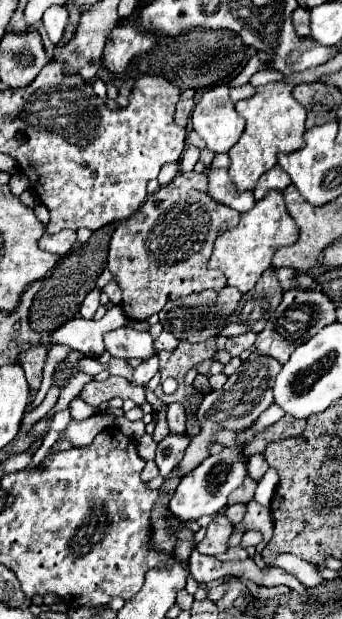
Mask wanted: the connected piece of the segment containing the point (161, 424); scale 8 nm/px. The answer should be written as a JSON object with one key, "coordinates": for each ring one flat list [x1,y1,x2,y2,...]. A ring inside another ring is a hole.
{"coordinates":[[167,405,164,407,164,410,161,410,158,414,158,421,156,423,155,430,152,434,153,440,158,443,163,438,165,438,169,434,168,425,166,421,166,410]]}

